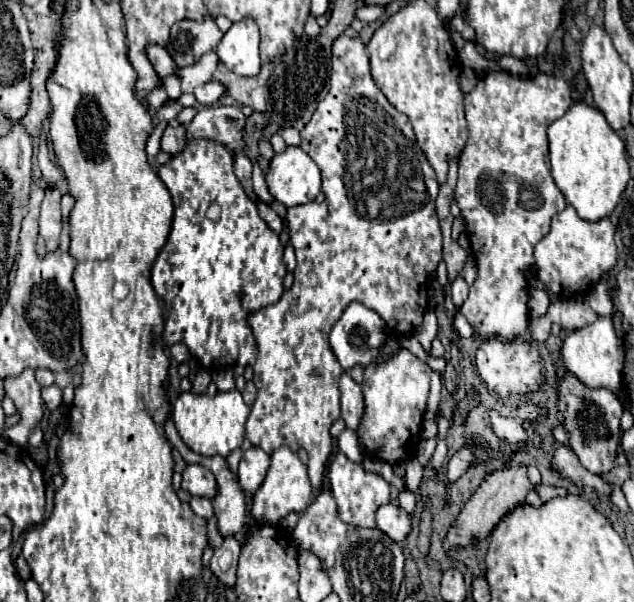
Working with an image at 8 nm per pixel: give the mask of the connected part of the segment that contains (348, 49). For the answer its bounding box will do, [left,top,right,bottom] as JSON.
[245,35,441,491]

